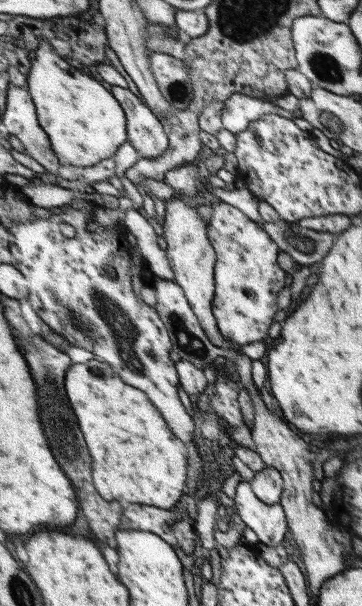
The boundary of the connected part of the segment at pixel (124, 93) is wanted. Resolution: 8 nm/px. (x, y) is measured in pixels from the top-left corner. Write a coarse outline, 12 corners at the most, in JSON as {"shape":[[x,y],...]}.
{"shape":[[113,86],[129,116],[129,141],[144,157],[168,149],[161,121],[134,91]]}

